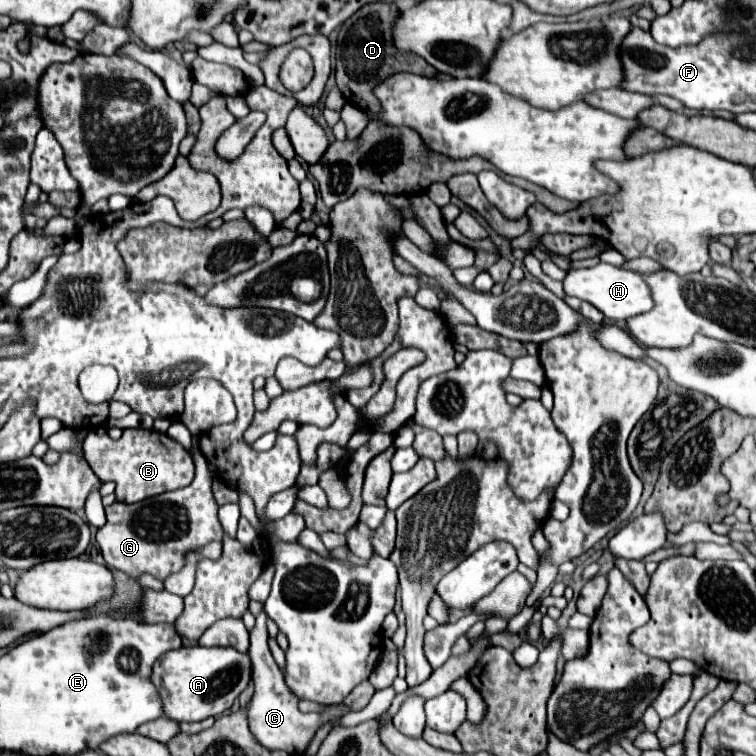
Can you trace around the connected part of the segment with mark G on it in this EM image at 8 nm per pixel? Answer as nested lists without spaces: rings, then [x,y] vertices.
[[[195,444],[191,446],[191,456],[197,472],[195,480],[187,488],[165,492],[137,504],[113,502],[105,508],[107,524],[97,530],[95,540],[109,568],[121,570],[135,580],[141,574],[151,574],[157,580],[165,580],[171,572],[181,570],[187,550],[223,538],[223,528],[217,518],[217,504],[211,492],[213,474],[209,472],[207,460]]]

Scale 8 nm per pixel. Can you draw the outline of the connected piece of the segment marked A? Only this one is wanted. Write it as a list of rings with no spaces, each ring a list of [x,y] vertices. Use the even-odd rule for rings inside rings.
[[[181,646],[161,656],[153,666],[153,684],[163,698],[163,712],[175,722],[199,722],[211,716],[219,716],[229,710],[235,698],[247,688],[251,680],[251,658],[235,648],[205,648],[205,646]]]

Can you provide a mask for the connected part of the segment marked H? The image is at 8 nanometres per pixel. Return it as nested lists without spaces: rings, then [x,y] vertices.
[[[599,262],[595,268],[569,270],[567,278],[563,280],[563,288],[569,296],[575,296],[579,300],[593,304],[597,310],[601,310],[605,314],[605,318],[609,318],[613,322],[625,322],[631,316],[639,316],[639,314],[651,312],[651,308],[655,308],[651,288],[647,288],[643,274],[619,268],[619,266],[603,264],[603,262]]]

